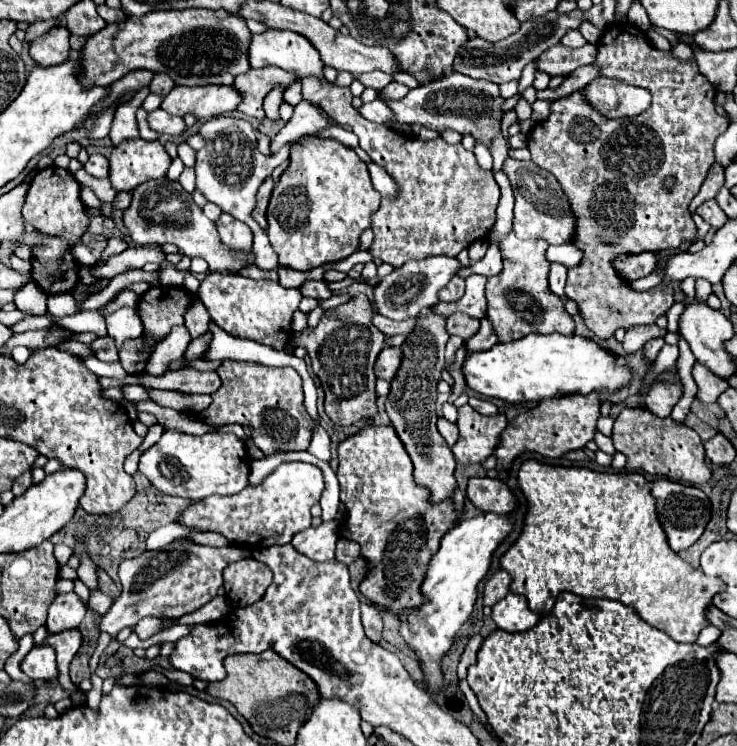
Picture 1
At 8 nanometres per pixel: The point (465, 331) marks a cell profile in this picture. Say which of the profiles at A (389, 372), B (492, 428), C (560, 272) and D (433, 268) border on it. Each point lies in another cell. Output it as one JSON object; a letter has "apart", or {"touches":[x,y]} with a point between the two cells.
{"A":"apart","B":"apart","C":"apart","D":"apart"}

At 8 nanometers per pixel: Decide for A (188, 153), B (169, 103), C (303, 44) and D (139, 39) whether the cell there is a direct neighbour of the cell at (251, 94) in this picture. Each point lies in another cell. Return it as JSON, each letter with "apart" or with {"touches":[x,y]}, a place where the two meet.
{"A":"apart","B":{"touches":[240,95]},"C":{"touches":[278,67]},"D":{"touches":[239,75]}}

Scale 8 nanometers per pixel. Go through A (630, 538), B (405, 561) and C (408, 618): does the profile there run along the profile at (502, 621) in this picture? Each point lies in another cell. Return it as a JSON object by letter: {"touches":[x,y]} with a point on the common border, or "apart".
{"A":{"touches":[526,601]},"B":"apart","C":"apart"}

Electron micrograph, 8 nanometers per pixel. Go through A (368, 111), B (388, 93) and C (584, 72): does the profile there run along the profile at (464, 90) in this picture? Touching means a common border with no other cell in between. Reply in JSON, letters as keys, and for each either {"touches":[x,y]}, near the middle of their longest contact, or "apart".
{"A":{"touches":[391,108]},"B":{"touches":[398,99]},"C":"apart"}

